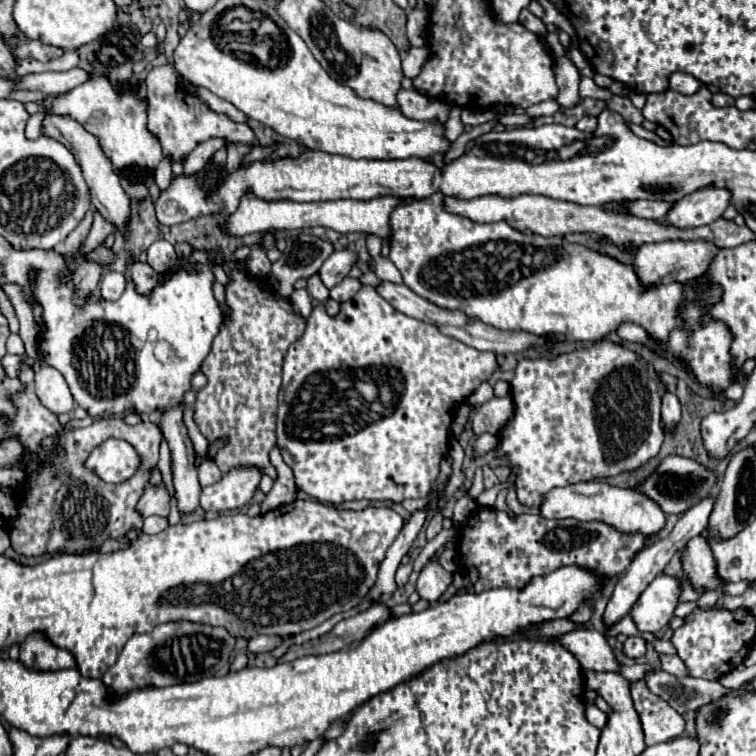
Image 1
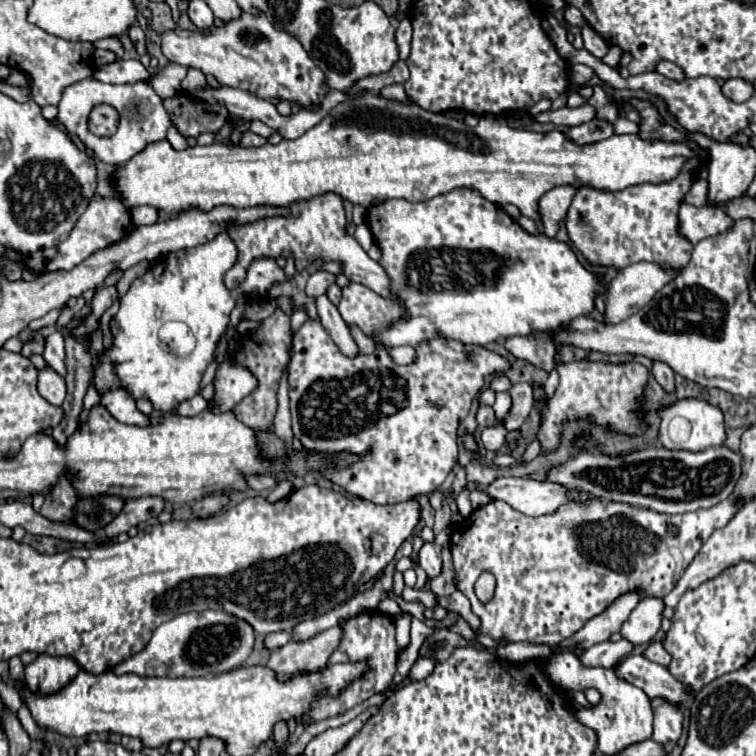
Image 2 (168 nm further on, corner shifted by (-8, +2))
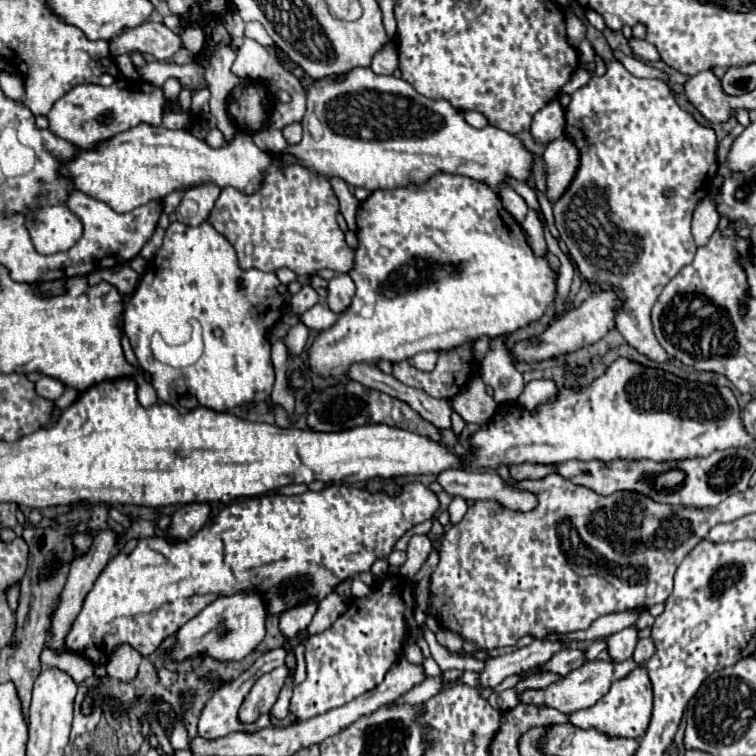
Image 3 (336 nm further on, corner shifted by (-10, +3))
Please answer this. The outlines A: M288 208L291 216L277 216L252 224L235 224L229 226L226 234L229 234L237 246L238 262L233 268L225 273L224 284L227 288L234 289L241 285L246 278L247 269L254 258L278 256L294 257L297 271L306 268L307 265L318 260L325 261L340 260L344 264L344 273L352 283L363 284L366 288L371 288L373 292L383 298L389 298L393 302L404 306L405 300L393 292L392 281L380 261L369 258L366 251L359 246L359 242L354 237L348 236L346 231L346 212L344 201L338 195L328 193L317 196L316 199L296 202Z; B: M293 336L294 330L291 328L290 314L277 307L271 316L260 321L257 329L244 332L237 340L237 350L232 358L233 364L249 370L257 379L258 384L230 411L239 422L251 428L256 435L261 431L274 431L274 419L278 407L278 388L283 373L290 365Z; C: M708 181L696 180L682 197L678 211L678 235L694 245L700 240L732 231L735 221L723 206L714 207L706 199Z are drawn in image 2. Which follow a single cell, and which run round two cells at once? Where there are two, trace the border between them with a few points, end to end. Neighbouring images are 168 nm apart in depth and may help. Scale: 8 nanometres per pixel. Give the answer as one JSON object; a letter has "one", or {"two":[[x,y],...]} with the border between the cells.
{"A":"one","B":"one","C":{"two":[[682,203],[697,206],[710,205]]}}

